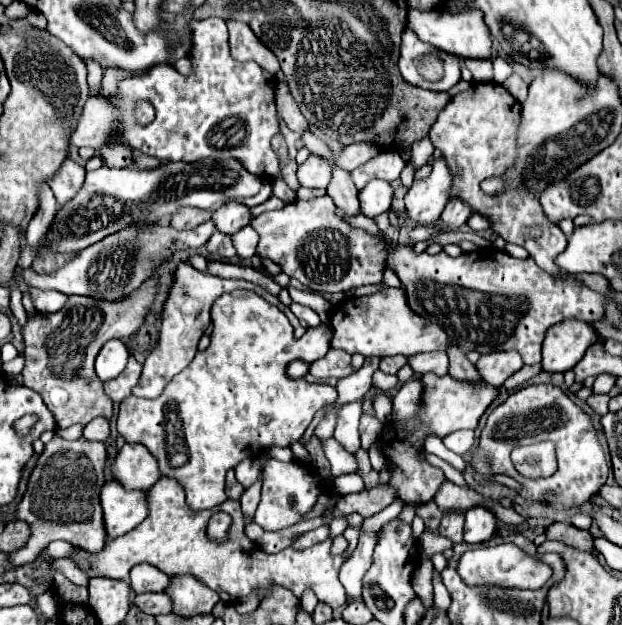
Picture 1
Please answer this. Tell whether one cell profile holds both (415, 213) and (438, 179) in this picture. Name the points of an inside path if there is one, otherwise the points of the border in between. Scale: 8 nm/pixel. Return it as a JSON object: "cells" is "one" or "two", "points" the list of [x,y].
{"cells":"one","points":[[415,212]]}

